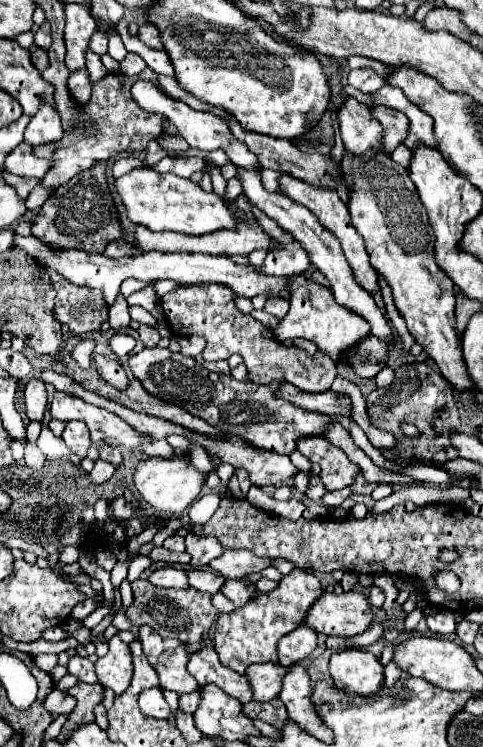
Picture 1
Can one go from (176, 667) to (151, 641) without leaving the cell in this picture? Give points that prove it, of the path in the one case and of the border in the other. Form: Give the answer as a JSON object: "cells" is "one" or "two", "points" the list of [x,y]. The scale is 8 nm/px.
{"cells":"two","points":[[155,668],[159,656],[164,651],[167,651],[168,649],[176,649],[176,647],[179,647],[181,644]]}

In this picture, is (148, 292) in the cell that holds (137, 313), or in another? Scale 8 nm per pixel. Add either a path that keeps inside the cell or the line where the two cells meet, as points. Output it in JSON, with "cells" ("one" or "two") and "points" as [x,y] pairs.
{"cells":"two","points":[[129,307],[143,307],[143,309],[146,309],[157,319],[158,323]]}

